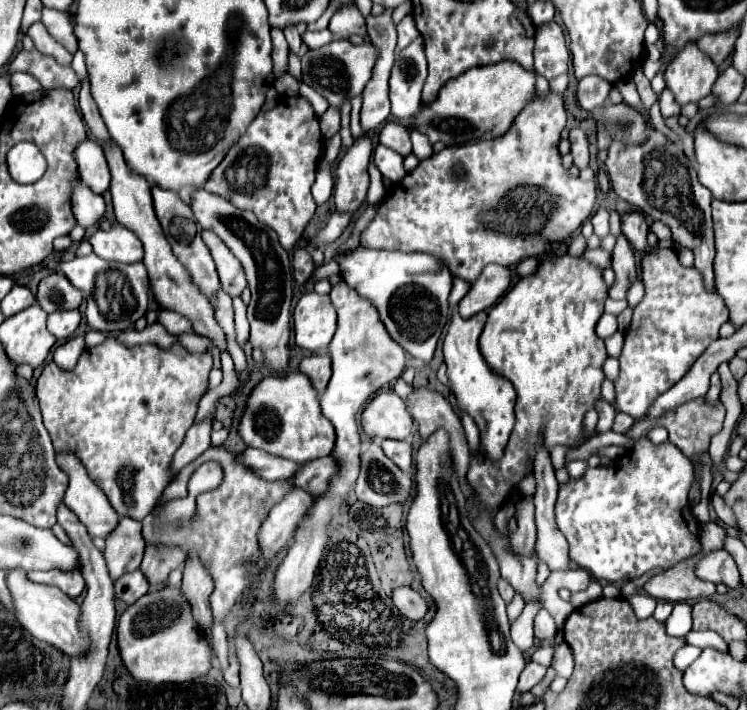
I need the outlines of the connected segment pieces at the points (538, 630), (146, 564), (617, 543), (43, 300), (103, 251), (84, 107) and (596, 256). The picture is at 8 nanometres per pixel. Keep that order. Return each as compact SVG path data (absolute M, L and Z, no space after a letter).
M540 609L534 619L534 637L540 641L550 641L556 635L556 625L546 609Z
M146 547L144 559L140 565L140 571L150 583L150 589L162 589L166 587L168 573L176 567L180 567L184 561L184 553L180 549L154 549Z
M646 437L638 439L634 449L614 459L610 465L590 467L584 477L568 479L558 487L556 525L570 545L570 559L588 569L594 579L622 583L642 577L652 569L670 569L678 561L700 551L700 525L690 511L688 491L694 481L694 467L690 459L678 451L670 441L654 445Z
M50 273L38 283L36 301L46 313L54 313L58 309L78 309L82 303L82 291L74 289L74 285L66 281L64 273Z
M114 225L108 231L98 229L88 241L90 241L94 253L106 261L118 261L118 263L142 261L140 239L122 225Z
M84 77L82 85L80 85L80 113L82 113L82 119L86 121L88 129L92 131L92 135L98 139L98 141L108 141L110 135L106 131L106 125L98 113L98 107L94 105L94 99L90 95L90 81L88 77Z
M602 247L588 251L584 257L586 257L590 263L598 265L598 267L610 267L610 263L612 263L612 255L610 255L610 251L606 251L606 249L602 249Z

